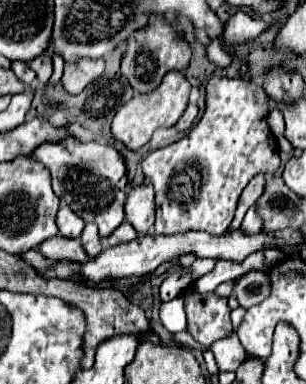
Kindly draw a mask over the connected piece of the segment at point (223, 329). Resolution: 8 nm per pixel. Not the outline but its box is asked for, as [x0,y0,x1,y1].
[181,289,231,347]

